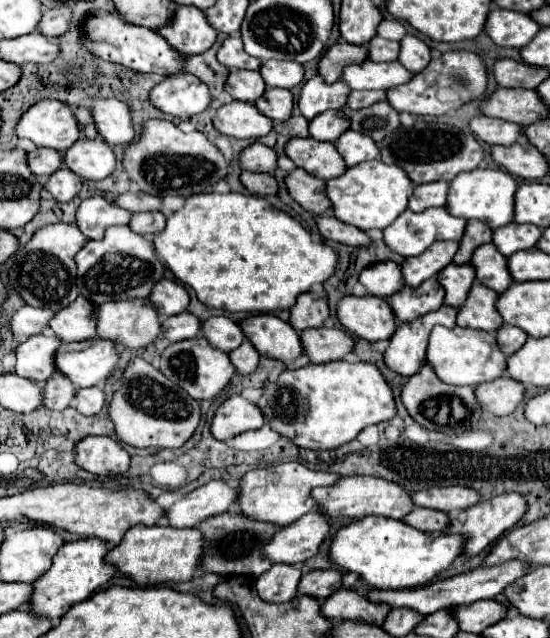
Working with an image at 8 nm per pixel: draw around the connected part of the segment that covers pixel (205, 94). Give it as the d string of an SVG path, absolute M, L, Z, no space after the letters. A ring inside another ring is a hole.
M175 73L151 89L149 101L167 115L185 113L191 117L201 113L211 103L211 95L207 85L197 77L189 73Z

